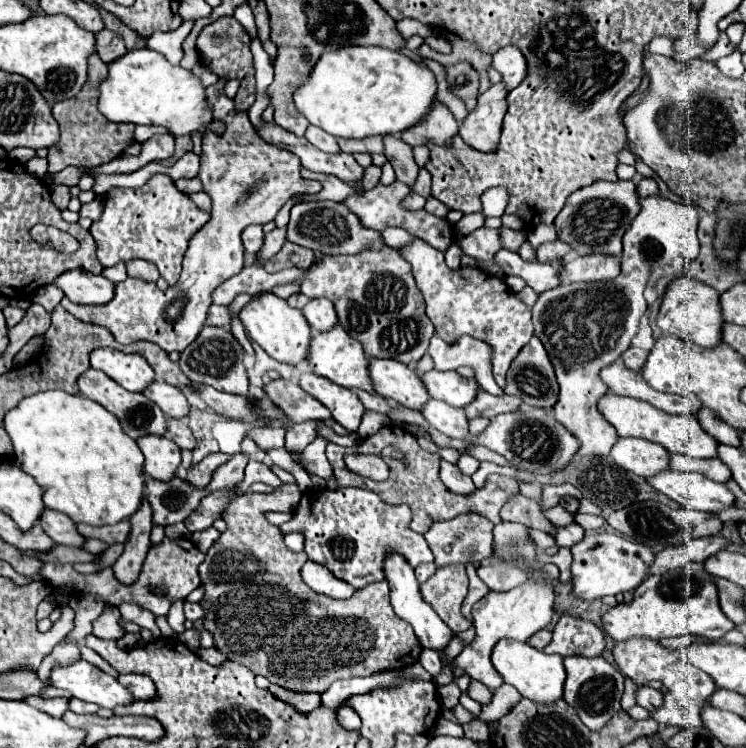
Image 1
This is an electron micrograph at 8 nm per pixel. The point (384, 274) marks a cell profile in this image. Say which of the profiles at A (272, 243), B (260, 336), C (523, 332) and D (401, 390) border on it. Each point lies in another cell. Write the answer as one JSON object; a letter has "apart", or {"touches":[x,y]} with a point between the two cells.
{"A":{"touches":[256,260]},"B":{"touches":[259,292]},"C":{"touches":[420,290]},"D":{"touches":[393,359]}}

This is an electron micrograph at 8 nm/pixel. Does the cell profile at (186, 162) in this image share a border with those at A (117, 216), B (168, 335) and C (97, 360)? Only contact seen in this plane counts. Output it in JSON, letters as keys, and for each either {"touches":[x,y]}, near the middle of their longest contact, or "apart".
{"A":{"touches":[169,176]},"B":{"touches":[198,165]},"C":"apart"}

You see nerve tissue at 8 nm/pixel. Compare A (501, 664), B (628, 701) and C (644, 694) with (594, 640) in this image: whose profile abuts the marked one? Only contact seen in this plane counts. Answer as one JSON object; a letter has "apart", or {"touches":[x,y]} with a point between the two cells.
{"A":{"touches":[553,653]},"B":"apart","C":"apart"}

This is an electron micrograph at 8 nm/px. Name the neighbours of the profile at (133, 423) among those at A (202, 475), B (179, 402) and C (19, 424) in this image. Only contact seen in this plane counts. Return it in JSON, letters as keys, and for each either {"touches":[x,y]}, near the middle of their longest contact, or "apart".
{"A":"apart","B":{"touches":[154,404]},"C":{"touches":[109,413]}}

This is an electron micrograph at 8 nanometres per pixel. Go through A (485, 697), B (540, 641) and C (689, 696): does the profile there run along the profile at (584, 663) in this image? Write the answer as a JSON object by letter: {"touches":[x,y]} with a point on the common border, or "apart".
{"A":"apart","B":"apart","C":{"touches":[619,670]}}

